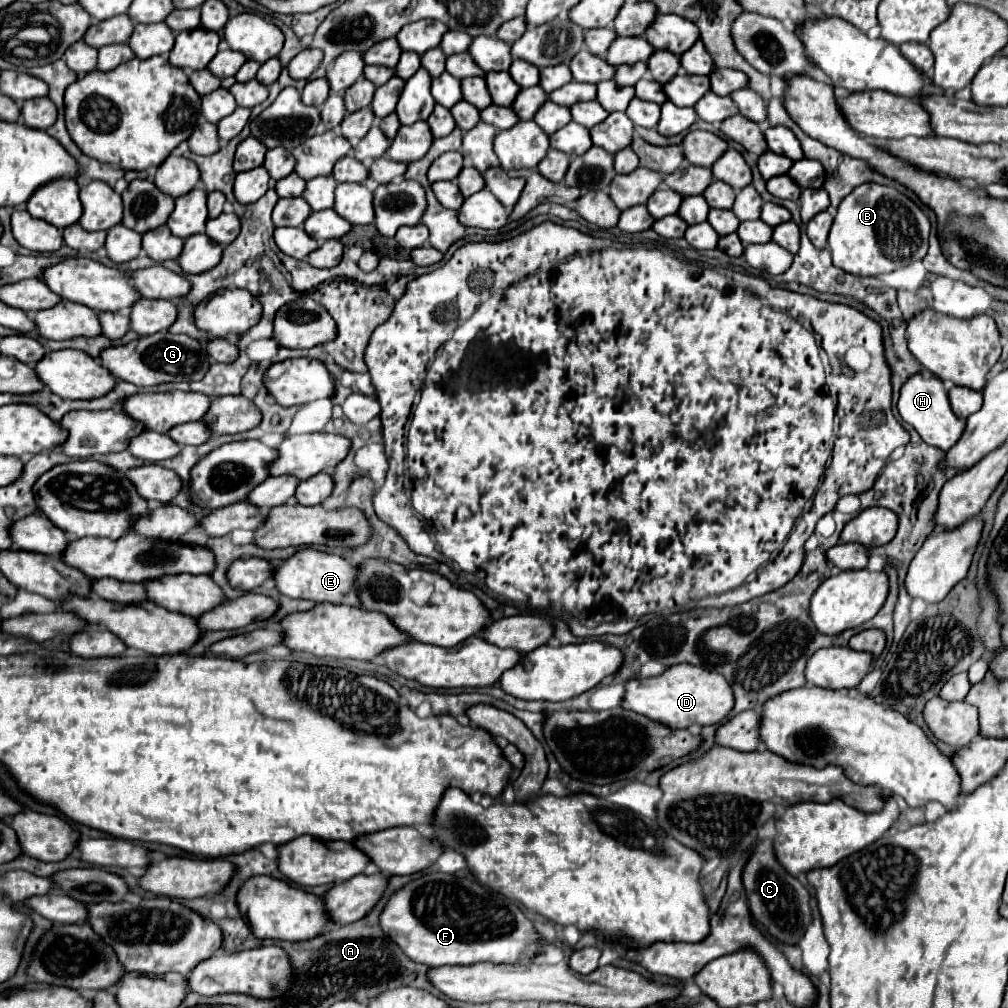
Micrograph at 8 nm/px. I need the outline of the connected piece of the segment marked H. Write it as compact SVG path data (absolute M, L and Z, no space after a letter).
M921 374L909 378L901 388L897 408L899 408L901 418L917 430L917 434L921 436L923 442L927 442L927 444L931 444L943 452L947 452L951 446L955 446L957 440L961 438L963 430L965 430L965 422L961 422L951 412L951 406L947 400L947 390L943 388L943 382L939 378L925 380Z

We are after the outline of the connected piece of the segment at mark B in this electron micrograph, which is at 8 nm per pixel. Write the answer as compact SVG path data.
M861 184L839 204L839 212L829 232L833 264L853 276L877 276L893 272L927 254L929 218L903 192L881 186Z

